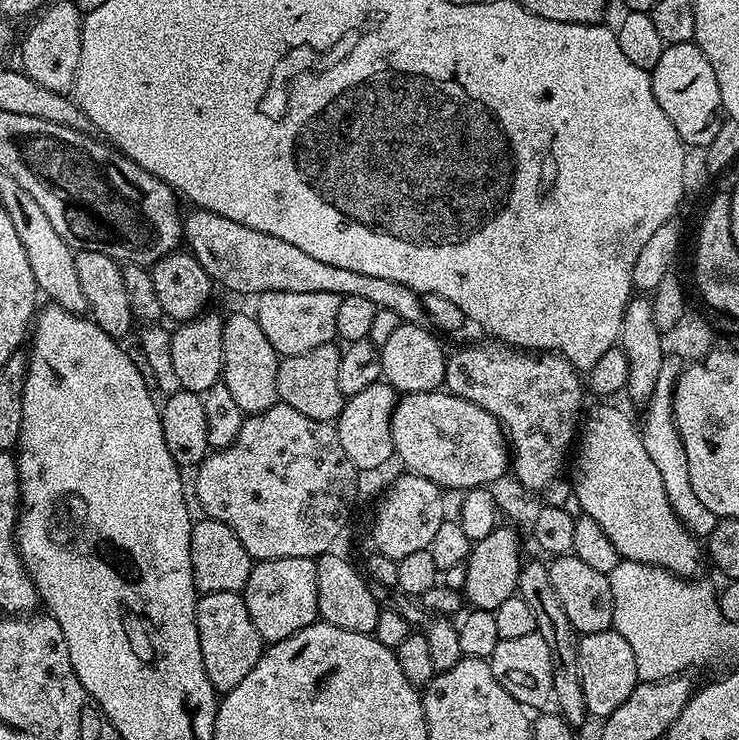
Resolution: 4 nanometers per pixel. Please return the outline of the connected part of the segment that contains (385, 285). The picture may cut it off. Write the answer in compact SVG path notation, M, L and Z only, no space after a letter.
M211 208L191 209L192 213L183 217L184 222L184 240L186 241L187 251L191 252L197 262L202 266L202 270L206 270L206 274L211 276L217 285L220 284L224 288L229 288L232 292L241 292L244 296L255 298L261 292L285 292L286 294L338 294L341 296L353 296L354 298L366 298L369 302L374 302L377 308L385 308L394 314L398 314L400 321L406 324L424 324L428 315L424 309L424 297L421 293L415 292L410 286L402 286L402 282L390 282L390 278L373 278L370 274L362 274L358 270L346 270L343 266L330 266L330 262L321 262L319 258L314 258L310 254L306 254L302 250L298 250L298 246L294 246L294 242L285 242L283 238L274 238L274 234L262 234L262 230L250 230L250 226L242 226L242 222L233 222L230 218L226 218L223 212L214 212Z

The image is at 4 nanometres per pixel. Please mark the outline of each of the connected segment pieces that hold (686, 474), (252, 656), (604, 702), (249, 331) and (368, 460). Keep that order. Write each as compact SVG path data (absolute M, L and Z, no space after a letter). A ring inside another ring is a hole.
M664 386L657 387L656 391L646 401L644 412L644 424L642 420L642 435L646 454L658 466L658 474L662 474L662 486L666 490L666 498L674 510L674 514L680 519L692 535L697 538L706 538L712 533L712 527L716 525L718 517L702 502L698 502L698 494L694 494L694 486L690 486L690 466L686 466L686 450L682 446L682 438L678 434L678 426L674 418L674 406L672 405L672 393Z
M205 592L196 602L198 638L202 642L202 662L206 666L206 678L223 694L234 690L264 653L266 641L254 630L250 614L246 610L243 595L238 592Z
M612 628L598 634L580 636L579 641L578 666L582 666L582 694L586 694L589 717L603 718L614 714L614 710L618 710L618 706L630 698L638 683L634 650L630 650L630 642L626 642L626 638Z
M236 312L224 320L222 334L222 354L224 355L224 374L222 383L230 389L230 394L242 406L245 414L255 414L270 410L278 402L278 366L281 357L270 346L262 326L258 326L255 315Z
M387 382L366 386L362 394L354 394L345 399L344 409L334 421L338 442L342 442L346 458L350 458L352 465L361 473L372 472L375 468L382 467L388 459L393 459L392 415L396 409L397 399L396 389L390 387Z

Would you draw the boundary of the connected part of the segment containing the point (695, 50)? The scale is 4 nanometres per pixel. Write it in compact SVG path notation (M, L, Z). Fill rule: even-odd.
M694 42L667 45L662 58L658 58L658 66L652 68L650 75L654 98L658 98L658 106L662 106L666 118L670 118L685 145L692 147L693 144L703 149L714 142L714 134L718 134L722 123L718 78L714 78L714 66L699 46Z

